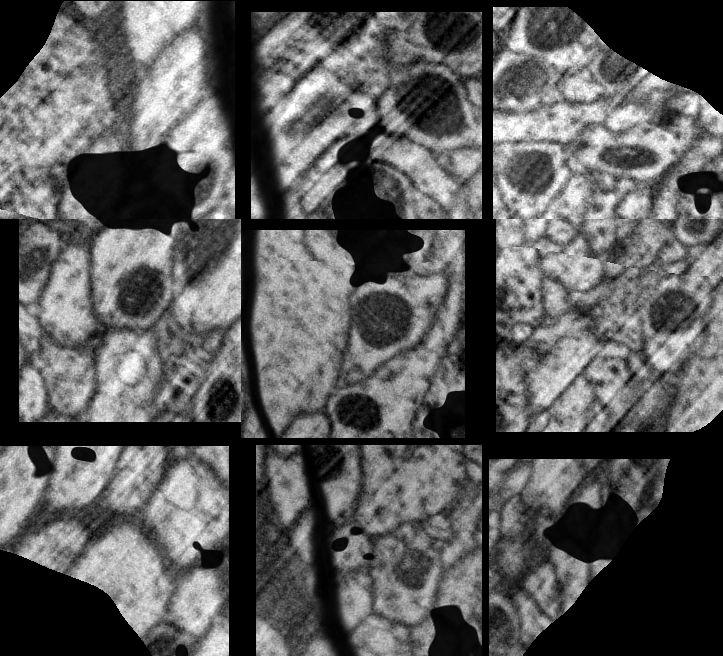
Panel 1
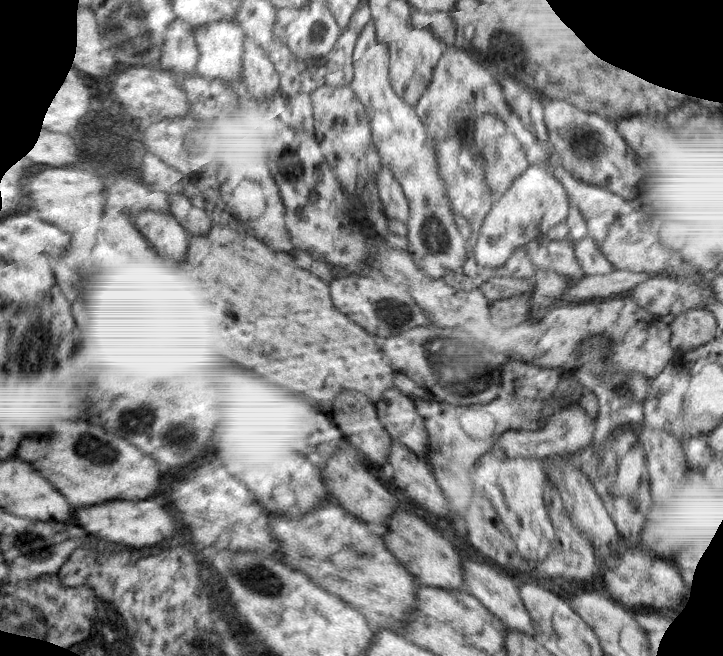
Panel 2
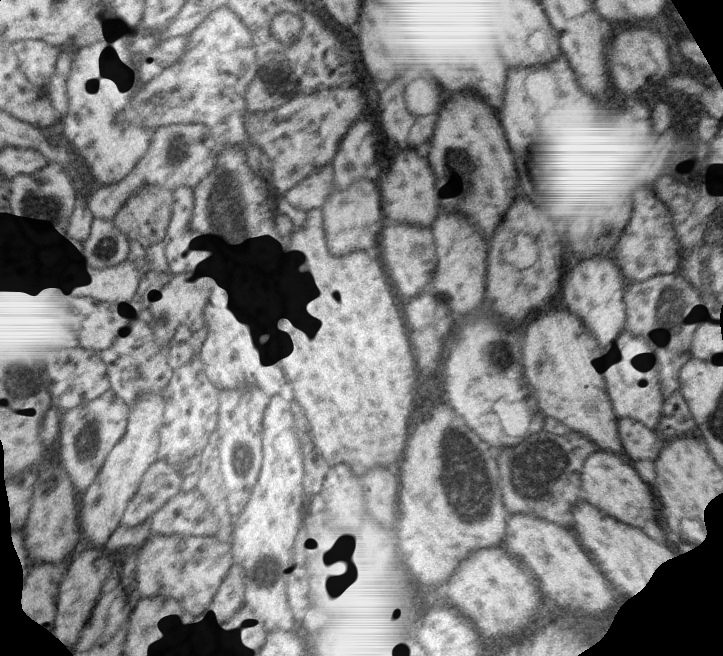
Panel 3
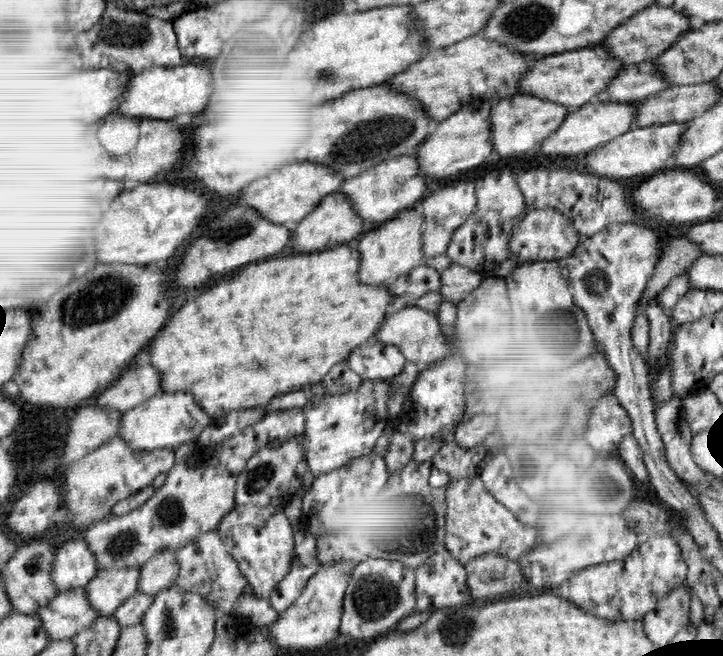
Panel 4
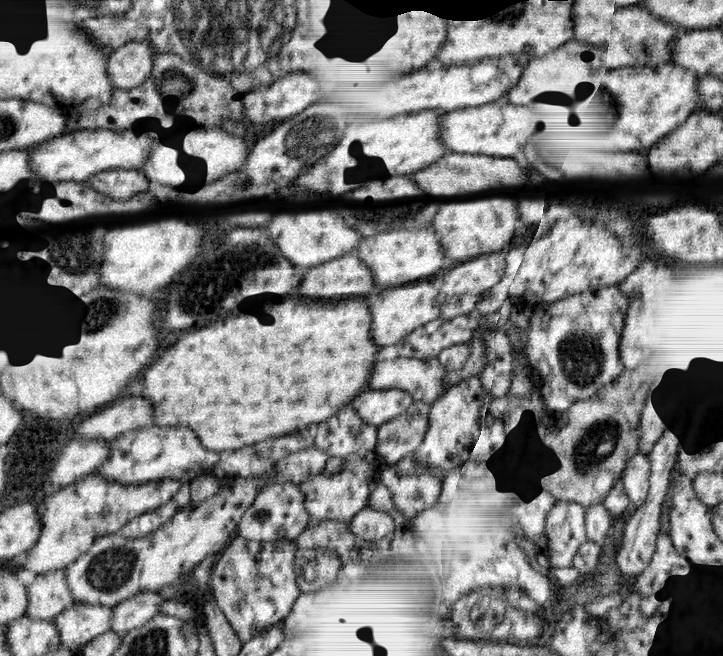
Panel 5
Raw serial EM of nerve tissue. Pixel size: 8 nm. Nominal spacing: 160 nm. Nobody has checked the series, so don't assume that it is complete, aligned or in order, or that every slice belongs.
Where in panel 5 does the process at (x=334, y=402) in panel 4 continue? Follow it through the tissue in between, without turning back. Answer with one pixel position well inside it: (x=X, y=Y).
(x=340, y=497)

